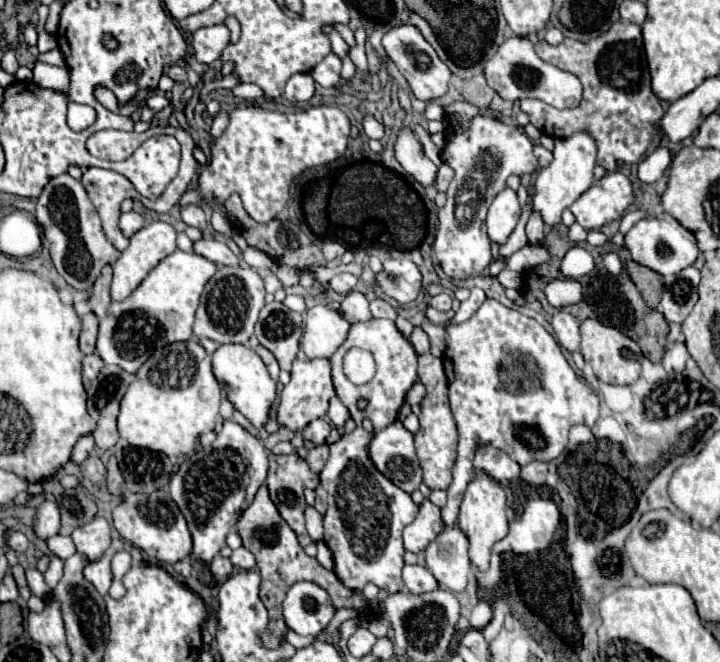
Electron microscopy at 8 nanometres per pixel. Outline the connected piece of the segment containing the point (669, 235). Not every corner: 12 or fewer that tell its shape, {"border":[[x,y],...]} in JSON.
{"border":[[669,214],[625,234],[635,262],[677,274],[699,256],[695,236]]}

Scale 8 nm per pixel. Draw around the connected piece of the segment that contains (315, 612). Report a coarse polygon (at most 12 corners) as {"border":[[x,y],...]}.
{"border":[[297,582],[283,616],[301,636],[317,636],[335,614],[325,588]]}

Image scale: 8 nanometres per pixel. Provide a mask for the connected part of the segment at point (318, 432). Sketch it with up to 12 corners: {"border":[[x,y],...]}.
{"border":[[325,418],[313,420],[303,438],[325,444],[331,426]]}

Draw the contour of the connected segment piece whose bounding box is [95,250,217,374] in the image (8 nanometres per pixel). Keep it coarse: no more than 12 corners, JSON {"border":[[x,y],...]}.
{"border":[[175,250],[99,322],[97,354],[135,374],[191,338],[217,264]]}

